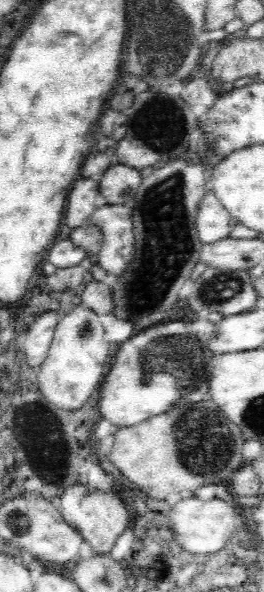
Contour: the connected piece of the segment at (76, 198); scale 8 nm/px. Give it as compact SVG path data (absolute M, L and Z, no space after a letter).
M78 177L67 197L67 211L65 211L65 225L71 229L89 223L95 208L95 197L98 184L91 179Z

